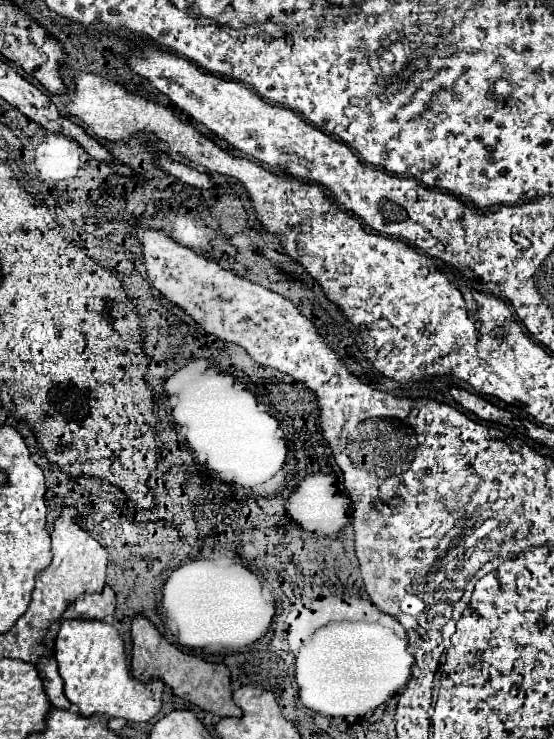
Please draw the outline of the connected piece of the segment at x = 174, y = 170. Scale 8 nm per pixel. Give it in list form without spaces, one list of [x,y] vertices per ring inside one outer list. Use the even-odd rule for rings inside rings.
[[[166,154],[158,156],[158,166],[160,166],[164,172],[176,176],[176,178],[178,178],[180,182],[184,182],[184,184],[190,184],[190,186],[196,186],[196,188],[212,188],[212,180],[210,180],[208,174],[202,174],[202,172],[190,168],[190,166],[178,164],[178,162],[170,160]]]

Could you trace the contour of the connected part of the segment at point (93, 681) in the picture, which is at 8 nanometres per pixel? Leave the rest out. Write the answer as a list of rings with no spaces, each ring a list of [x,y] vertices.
[[[64,620],[56,638],[56,662],[58,662],[58,672],[64,680],[64,694],[72,704],[78,706],[82,716],[106,714],[110,718],[124,718],[128,722],[148,722],[162,708],[164,682],[150,680],[144,684],[130,674],[124,642],[112,624],[100,620]]]

